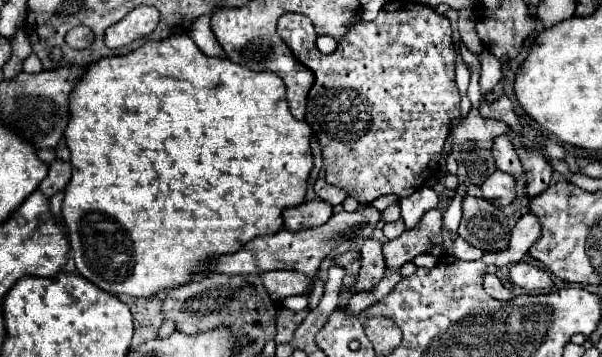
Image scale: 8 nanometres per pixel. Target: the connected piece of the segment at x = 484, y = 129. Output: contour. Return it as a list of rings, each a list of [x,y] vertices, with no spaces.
[[[479,101],[473,103],[469,115],[463,119],[463,123],[459,125],[459,129],[455,131],[455,139],[453,139],[452,145],[473,140],[493,140],[507,131],[507,123],[505,121],[483,119],[479,115],[479,111],[477,111],[477,105],[479,105]]]

